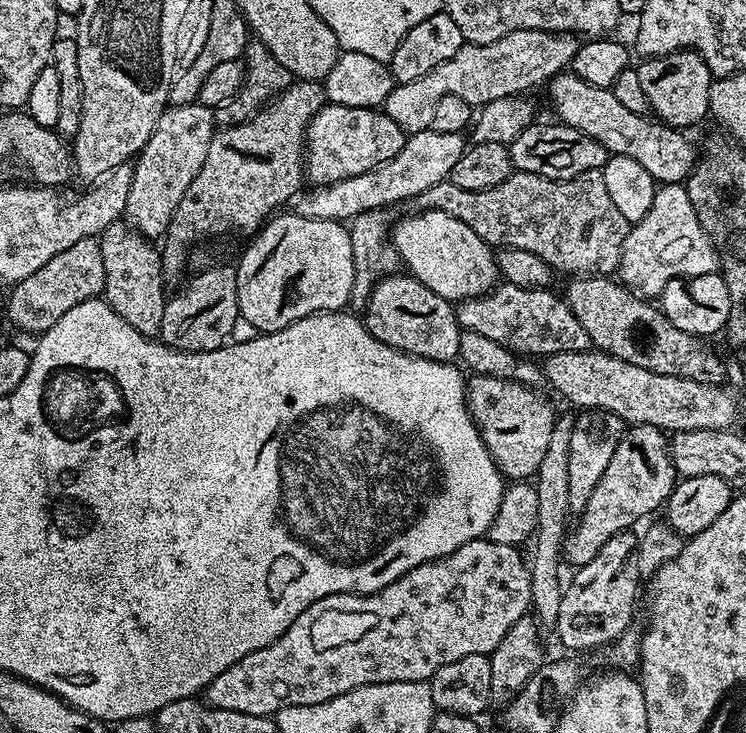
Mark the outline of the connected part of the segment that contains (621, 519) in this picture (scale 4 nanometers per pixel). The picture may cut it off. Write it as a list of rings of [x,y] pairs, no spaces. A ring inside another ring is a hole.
[[[649,424],[631,425],[618,442],[618,450],[614,450],[606,474],[602,474],[602,482],[594,486],[590,502],[579,513],[580,525],[567,533],[563,550],[567,563],[569,560],[572,566],[579,566],[590,562],[614,534],[629,531],[636,526],[632,524],[650,515],[659,504],[661,507],[677,483],[678,473],[672,465],[669,437]]]

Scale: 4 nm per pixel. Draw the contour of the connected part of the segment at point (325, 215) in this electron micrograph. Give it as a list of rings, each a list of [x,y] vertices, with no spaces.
[[[430,127],[411,133],[405,139],[402,150],[398,150],[390,162],[382,162],[382,166],[366,170],[366,174],[358,174],[354,178],[309,187],[309,192],[301,191],[291,201],[291,211],[302,218],[350,222],[363,212],[387,209],[387,204],[400,204],[403,200],[415,201],[426,190],[430,190],[430,186],[438,186],[438,182],[451,177],[454,162],[462,158],[465,147],[464,132],[439,132]]]

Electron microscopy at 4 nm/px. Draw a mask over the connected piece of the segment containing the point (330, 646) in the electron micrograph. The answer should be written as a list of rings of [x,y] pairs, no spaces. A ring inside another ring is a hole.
[[[481,538],[474,542],[466,542],[466,546],[458,546],[458,550],[454,550],[454,554],[444,556],[441,560],[429,560],[428,563],[402,574],[402,578],[390,582],[390,586],[372,592],[368,596],[358,596],[354,592],[330,594],[311,604],[302,614],[298,614],[298,618],[294,618],[294,622],[286,630],[286,634],[278,637],[268,648],[254,650],[254,654],[246,654],[246,658],[242,658],[242,662],[222,670],[222,674],[218,674],[218,678],[214,678],[214,682],[208,684],[206,689],[207,703],[214,708],[234,710],[238,714],[275,717],[281,708],[314,706],[322,702],[330,702],[330,698],[338,698],[350,690],[361,688],[367,684],[418,682],[419,680],[428,682],[442,666],[447,666],[450,662],[458,662],[458,658],[466,658],[466,654],[489,655],[498,646],[498,642],[502,642],[502,638],[506,638],[506,630],[510,630],[510,626],[514,626],[514,622],[518,622],[523,616],[529,615],[532,606],[528,561],[523,555],[520,557],[520,552],[519,547]]]

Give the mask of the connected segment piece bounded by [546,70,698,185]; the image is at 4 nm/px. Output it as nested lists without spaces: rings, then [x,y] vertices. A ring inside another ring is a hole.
[[[565,70],[546,85],[548,100],[556,111],[555,119],[574,130],[594,138],[613,156],[634,158],[661,184],[684,184],[698,159],[697,145],[687,140],[683,131],[669,128],[648,116],[634,114],[614,98],[611,88],[599,88],[582,82],[572,71]]]

